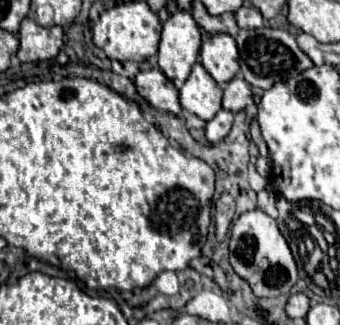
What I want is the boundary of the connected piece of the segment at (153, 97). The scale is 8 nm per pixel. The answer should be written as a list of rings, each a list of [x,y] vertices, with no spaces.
[[[144,70],[134,78],[138,94],[158,110],[166,110],[178,114],[182,110],[178,102],[176,86],[160,72],[160,70]]]

